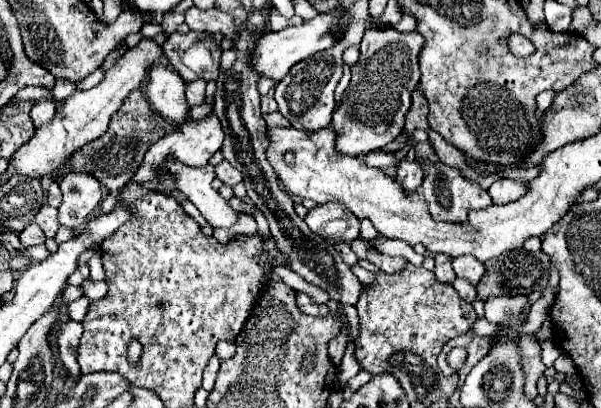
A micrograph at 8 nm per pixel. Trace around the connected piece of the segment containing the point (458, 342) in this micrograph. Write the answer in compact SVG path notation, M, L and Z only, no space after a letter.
M466 332L466 334L450 340L450 342L442 348L442 352L440 352L440 356L438 356L438 366L440 366L440 370L442 370L444 374L448 374L448 376L454 374L454 368L450 368L450 364L446 362L446 356L448 356L448 352L450 352L452 348L462 346L462 348L466 348L466 352L468 352L468 358L466 358L464 366L458 370L460 382L464 382L464 378L468 376L468 372L472 370L472 366L478 364L478 362L488 354L488 350L490 350L490 338L492 338L492 336L484 336L484 338L482 338L482 336L474 336L472 332Z

